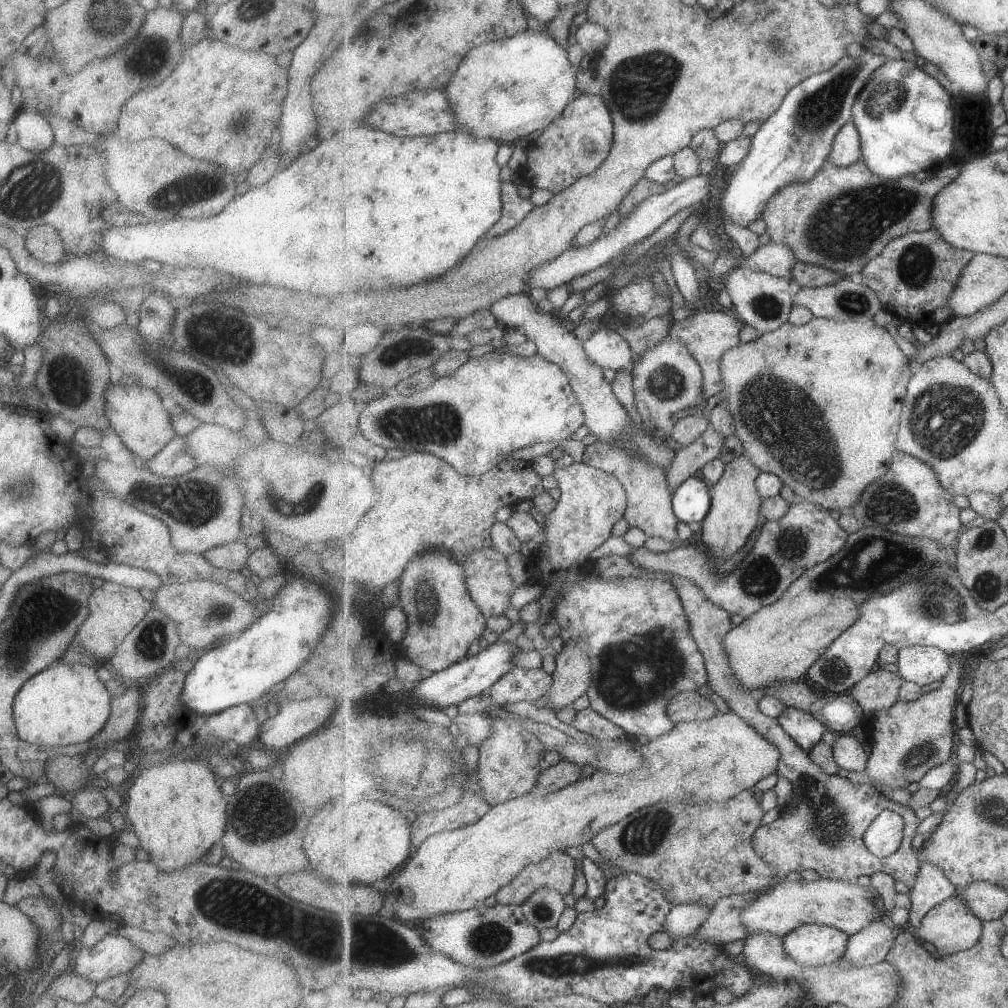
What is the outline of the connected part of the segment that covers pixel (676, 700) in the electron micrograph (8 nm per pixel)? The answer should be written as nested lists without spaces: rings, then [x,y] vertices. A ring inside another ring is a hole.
[[[685,691],[676,694],[668,708],[669,718],[674,724],[712,720],[721,714],[718,706],[710,697],[702,696],[697,691]]]

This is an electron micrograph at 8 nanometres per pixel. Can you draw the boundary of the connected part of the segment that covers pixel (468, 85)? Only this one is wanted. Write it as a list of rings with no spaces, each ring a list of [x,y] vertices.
[[[526,28],[511,38],[482,44],[467,55],[446,92],[456,112],[459,130],[472,134],[474,138],[482,136],[496,138],[500,140],[500,144],[503,142],[517,144],[537,130],[544,132],[564,115],[570,104],[570,98],[579,92],[576,73],[581,66],[572,66],[568,53],[570,46],[566,49],[564,44],[559,44],[558,40],[551,37],[548,28],[544,29],[537,31]]]

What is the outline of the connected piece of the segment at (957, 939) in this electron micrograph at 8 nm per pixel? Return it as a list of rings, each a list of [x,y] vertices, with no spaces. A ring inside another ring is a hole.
[[[956,893],[940,905],[933,907],[922,918],[919,927],[913,931],[919,938],[933,945],[942,956],[948,956],[977,946],[984,934],[984,921],[978,918],[972,912],[972,908],[964,902],[964,898]]]

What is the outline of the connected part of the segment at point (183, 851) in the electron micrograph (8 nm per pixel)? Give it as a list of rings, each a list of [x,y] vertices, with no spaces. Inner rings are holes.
[[[203,758],[195,760],[160,760],[142,771],[136,778],[130,792],[124,812],[128,827],[140,839],[140,847],[150,854],[150,861],[160,870],[177,870],[190,866],[196,856],[202,857],[214,844],[226,834],[227,803],[222,796],[220,779]]]

